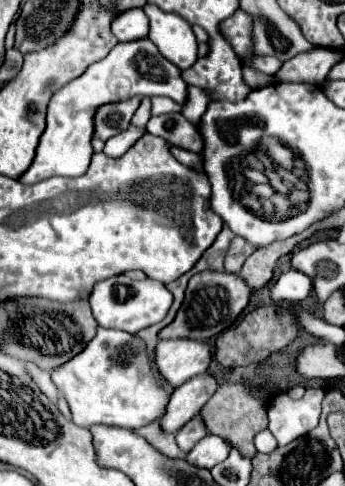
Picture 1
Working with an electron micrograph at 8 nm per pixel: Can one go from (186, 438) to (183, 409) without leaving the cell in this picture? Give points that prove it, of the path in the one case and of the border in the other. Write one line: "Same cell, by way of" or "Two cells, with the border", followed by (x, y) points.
Two cells, with the border (176, 432), (179, 432), (179, 429), (181, 429), (183, 425), (186, 425), (191, 419), (193, 419), (193, 417), (200, 415)

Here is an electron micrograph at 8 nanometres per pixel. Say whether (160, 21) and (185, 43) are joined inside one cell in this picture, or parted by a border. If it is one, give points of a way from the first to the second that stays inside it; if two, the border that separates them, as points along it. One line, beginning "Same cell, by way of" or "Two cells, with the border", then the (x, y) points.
Same cell, by way of (168, 37)

